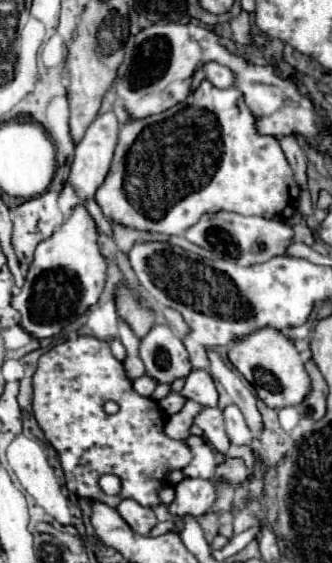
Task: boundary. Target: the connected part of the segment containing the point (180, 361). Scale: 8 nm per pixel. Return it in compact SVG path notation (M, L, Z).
M154 325L148 331L142 339L140 357L146 365L146 373L158 383L172 383L192 371L182 339L178 339L168 325Z

